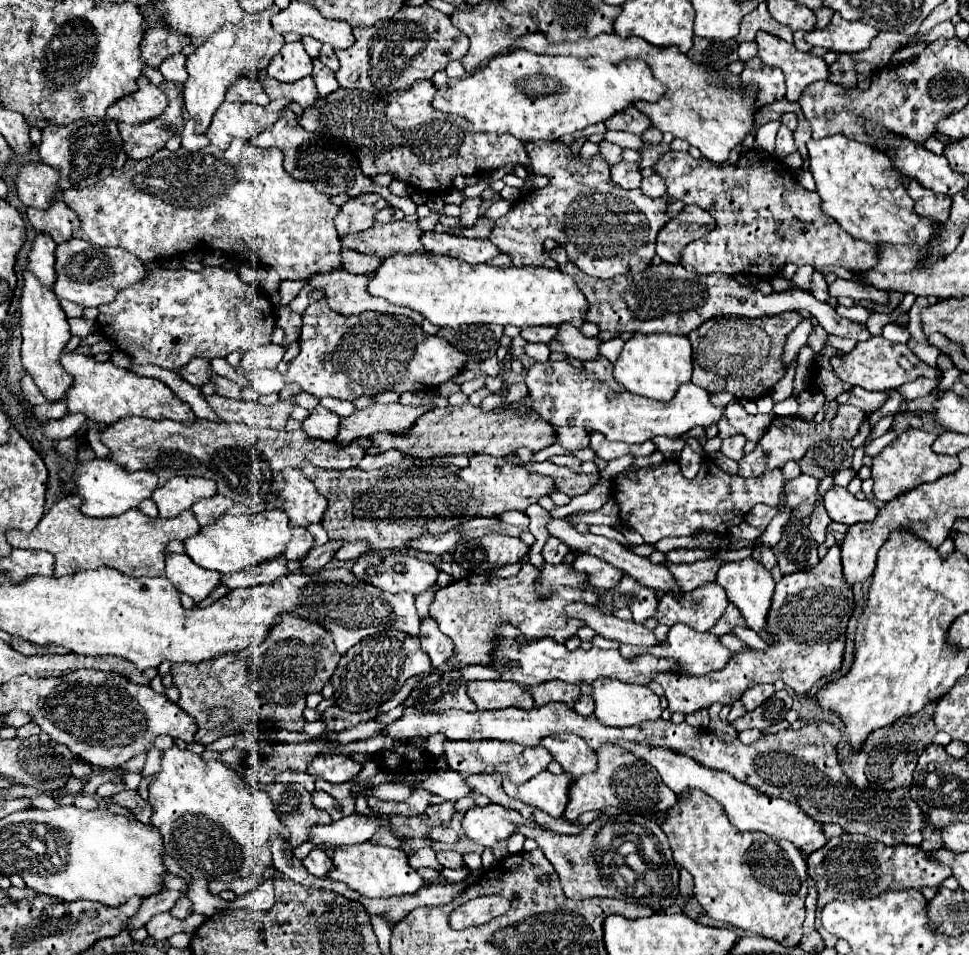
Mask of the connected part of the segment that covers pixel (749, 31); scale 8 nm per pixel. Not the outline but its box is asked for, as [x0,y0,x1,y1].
[737,4,793,42]

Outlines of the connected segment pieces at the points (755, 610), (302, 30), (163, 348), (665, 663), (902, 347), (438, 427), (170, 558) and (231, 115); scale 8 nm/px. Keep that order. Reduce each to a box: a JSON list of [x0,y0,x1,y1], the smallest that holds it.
[[717,558,775,644],[271,2,355,48],[99,268,275,372],[491,624,679,686],[831,336,939,390],[369,404,557,458],[165,554,221,602],[207,98,291,150]]

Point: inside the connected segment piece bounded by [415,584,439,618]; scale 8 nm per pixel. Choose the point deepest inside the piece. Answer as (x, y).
(424, 600)

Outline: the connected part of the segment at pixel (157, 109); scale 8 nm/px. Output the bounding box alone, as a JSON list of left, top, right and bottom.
[107,78,167,124]

